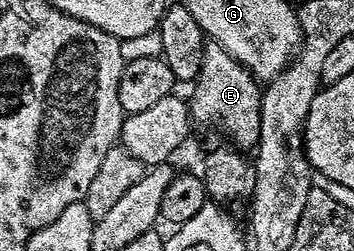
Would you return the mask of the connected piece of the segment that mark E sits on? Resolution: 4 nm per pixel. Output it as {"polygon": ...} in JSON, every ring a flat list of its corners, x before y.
{"polygon":[[208,44,203,51,199,76,193,82,189,108,192,122,219,121,223,133,230,144,240,151,254,150,259,143,261,131,261,85,255,76,246,69,233,55,229,55,220,45]]}

